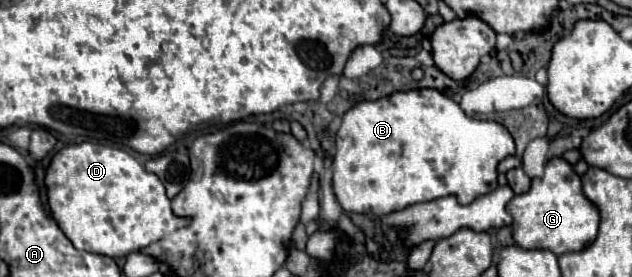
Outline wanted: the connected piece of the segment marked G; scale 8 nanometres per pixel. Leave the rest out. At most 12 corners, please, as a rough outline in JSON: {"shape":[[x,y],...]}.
{"shape":[[551,158],[509,202],[513,240],[561,256],[597,238],[579,176]]}

